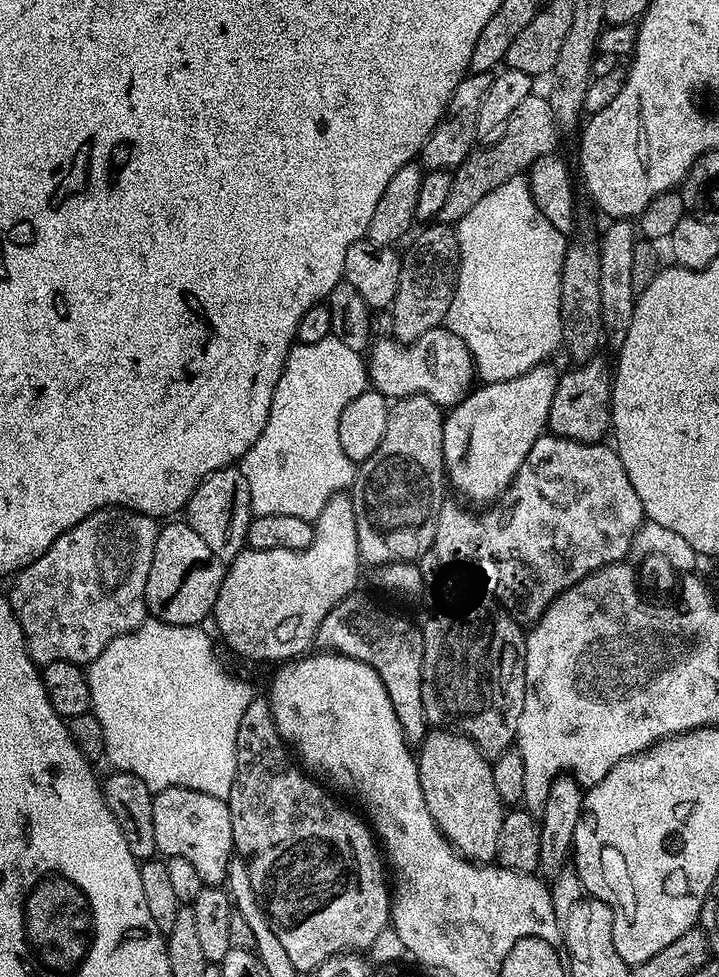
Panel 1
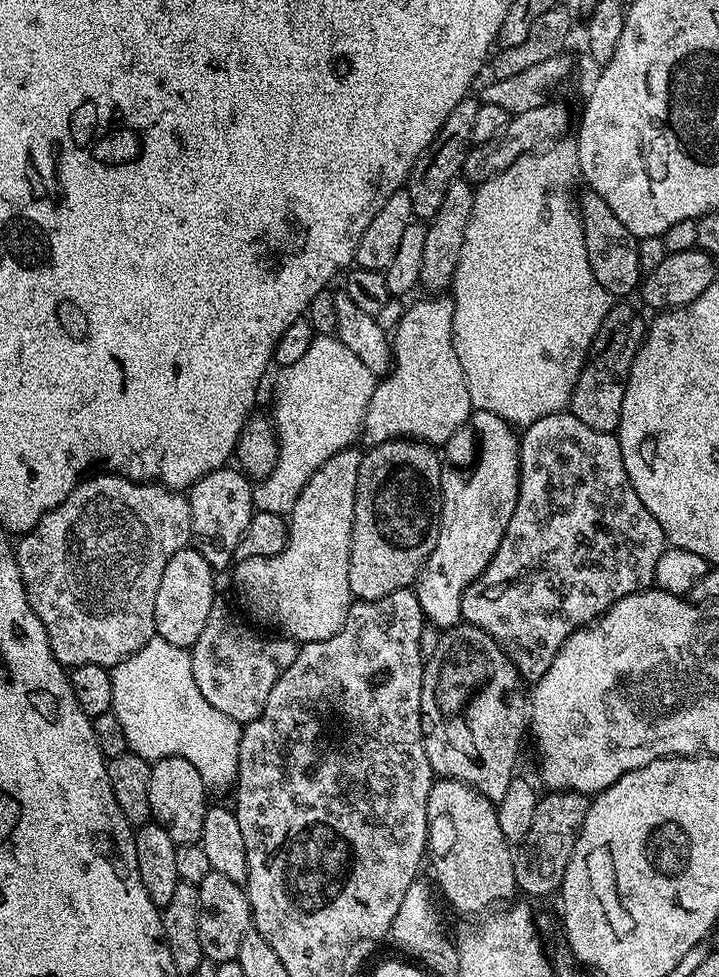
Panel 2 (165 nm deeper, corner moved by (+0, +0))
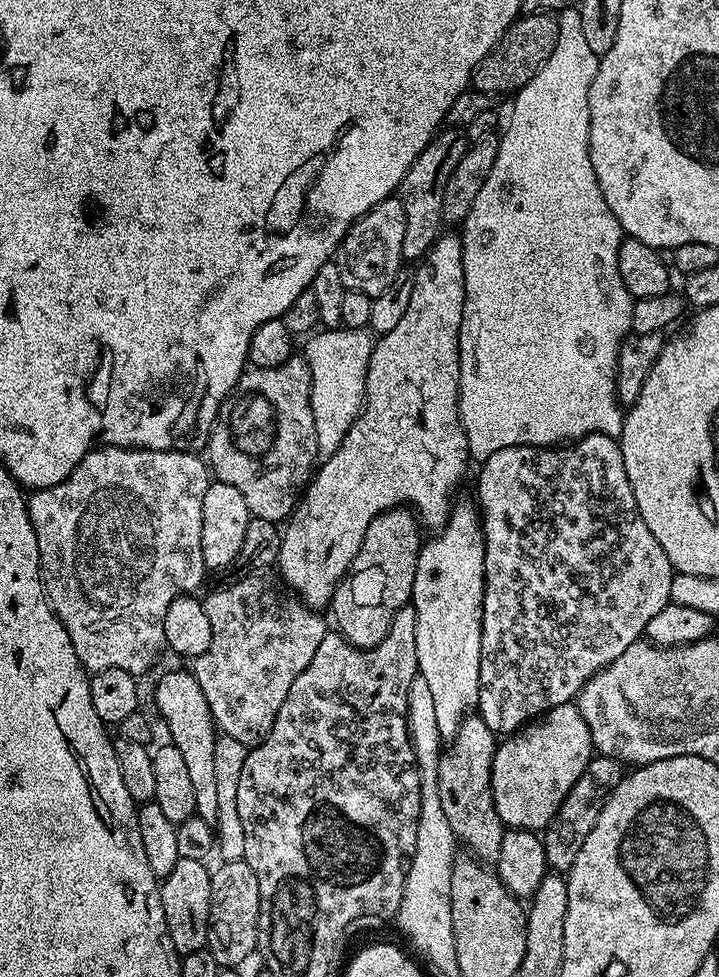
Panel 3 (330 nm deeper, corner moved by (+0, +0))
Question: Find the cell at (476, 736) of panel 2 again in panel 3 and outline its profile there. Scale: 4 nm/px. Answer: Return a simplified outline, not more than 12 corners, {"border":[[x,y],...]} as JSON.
{"border":[[465,716],[439,754],[446,822],[495,865],[506,831],[492,793],[497,733]]}

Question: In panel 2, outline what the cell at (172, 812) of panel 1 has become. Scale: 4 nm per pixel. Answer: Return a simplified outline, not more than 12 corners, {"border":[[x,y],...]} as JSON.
{"border":[[186,758],[150,767],[152,820],[198,844],[210,789]]}

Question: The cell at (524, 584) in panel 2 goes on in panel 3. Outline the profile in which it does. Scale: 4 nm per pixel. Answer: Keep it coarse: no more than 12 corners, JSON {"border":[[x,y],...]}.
{"border":[[617,437],[479,468],[478,714],[511,734],[644,636],[674,569]]}

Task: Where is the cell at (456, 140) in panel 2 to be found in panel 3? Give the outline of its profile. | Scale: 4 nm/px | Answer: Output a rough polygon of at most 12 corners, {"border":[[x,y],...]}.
{"border":[[451,126],[433,136],[398,189],[404,260],[442,232],[442,190],[469,146]]}

